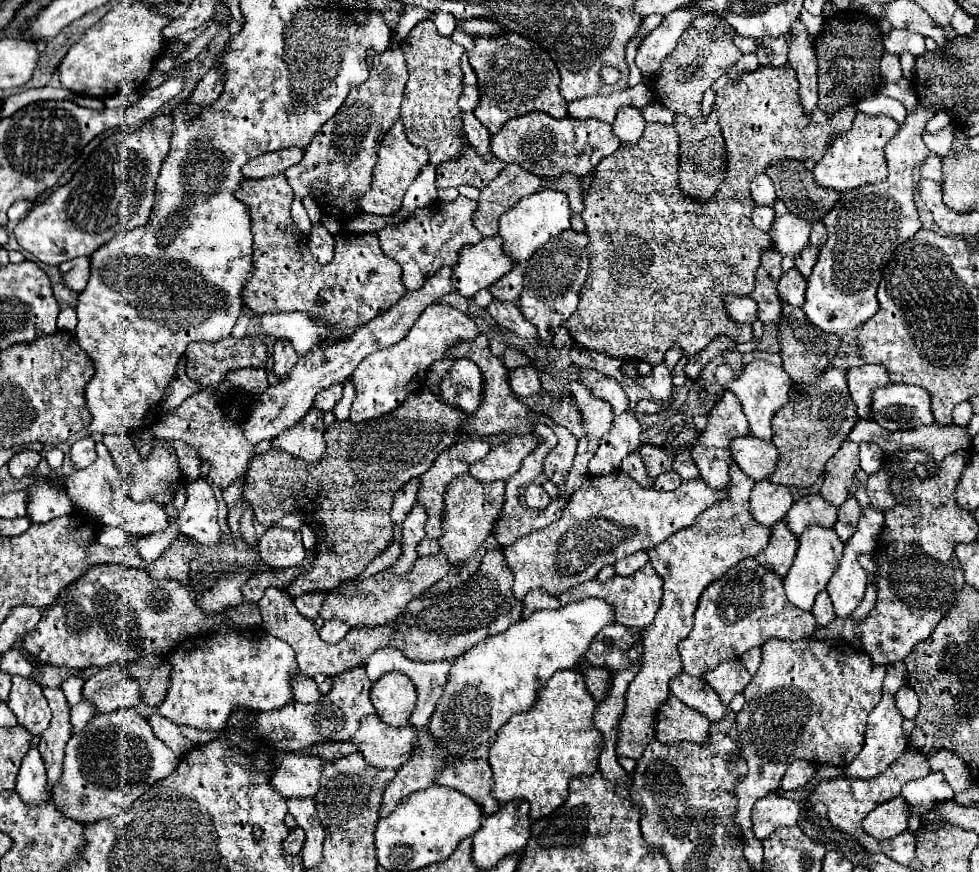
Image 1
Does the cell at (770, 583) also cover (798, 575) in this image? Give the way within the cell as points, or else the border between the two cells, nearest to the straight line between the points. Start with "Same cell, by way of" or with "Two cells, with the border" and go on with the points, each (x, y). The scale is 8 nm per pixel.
Two cells, with the border (783, 579), (783, 586), (785, 594), (787, 595), (787, 600), (789, 600), (789, 602), (791, 602), (793, 606), (801, 608), (801, 610), (811, 611)

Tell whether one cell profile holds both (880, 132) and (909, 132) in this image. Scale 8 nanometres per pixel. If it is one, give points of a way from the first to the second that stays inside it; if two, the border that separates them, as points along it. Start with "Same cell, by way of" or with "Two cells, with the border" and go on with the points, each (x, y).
Two cells, with the border (842, 193), (887, 180), (888, 164), (885, 158), (885, 146), (893, 139), (893, 136), (897, 135), (900, 125)

